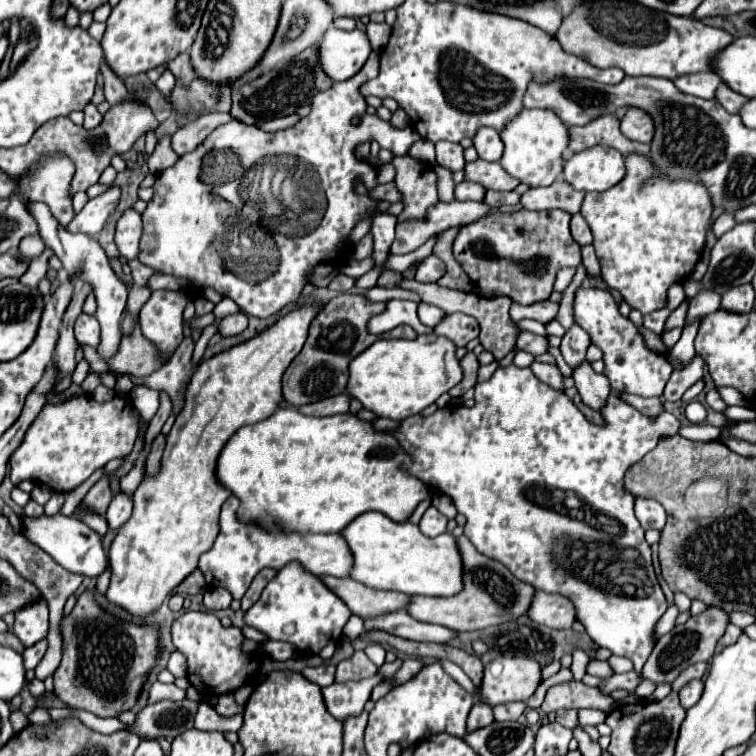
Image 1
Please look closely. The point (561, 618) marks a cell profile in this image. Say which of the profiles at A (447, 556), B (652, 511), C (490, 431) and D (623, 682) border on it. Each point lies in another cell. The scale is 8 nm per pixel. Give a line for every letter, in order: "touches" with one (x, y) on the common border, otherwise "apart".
A: apart
B: apart
C: touches (561, 595)
D: apart

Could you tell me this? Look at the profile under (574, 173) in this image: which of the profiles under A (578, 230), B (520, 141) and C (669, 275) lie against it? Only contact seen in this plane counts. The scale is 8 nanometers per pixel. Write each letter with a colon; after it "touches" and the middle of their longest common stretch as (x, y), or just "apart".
A: apart
B: touches (562, 169)
C: touches (614, 185)

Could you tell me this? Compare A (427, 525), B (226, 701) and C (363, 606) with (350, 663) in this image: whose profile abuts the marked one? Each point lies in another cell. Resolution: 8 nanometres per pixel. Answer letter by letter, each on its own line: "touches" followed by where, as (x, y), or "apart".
A: apart
B: apart
C: apart

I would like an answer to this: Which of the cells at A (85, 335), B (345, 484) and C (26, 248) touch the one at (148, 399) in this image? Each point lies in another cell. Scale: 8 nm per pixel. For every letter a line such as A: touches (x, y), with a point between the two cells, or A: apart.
A: apart
B: apart
C: apart

